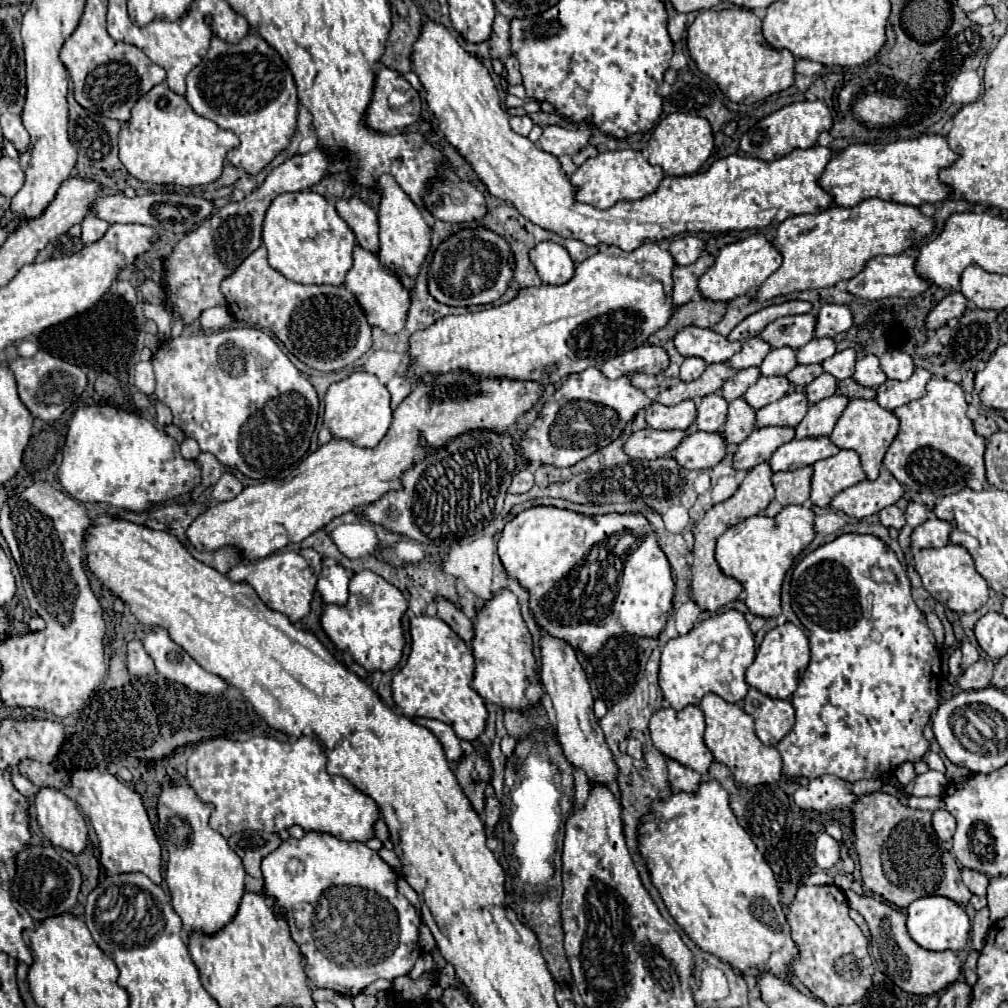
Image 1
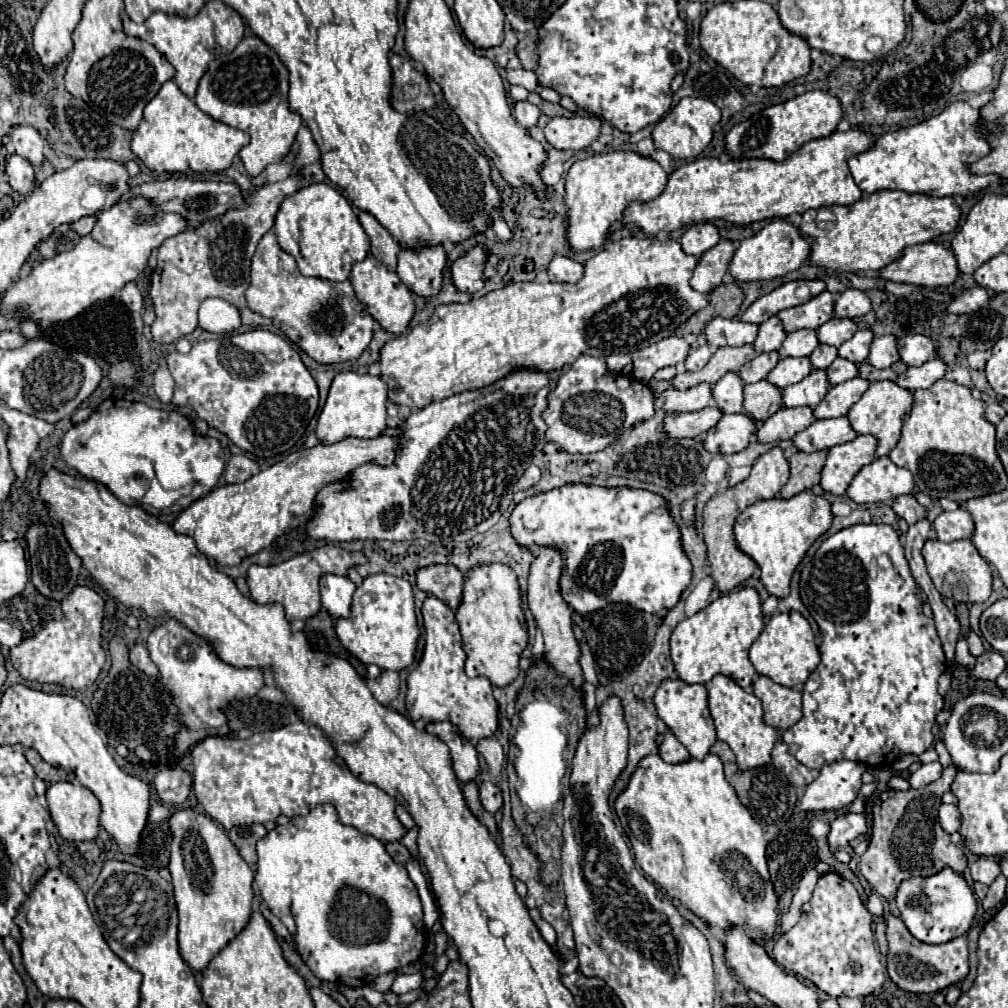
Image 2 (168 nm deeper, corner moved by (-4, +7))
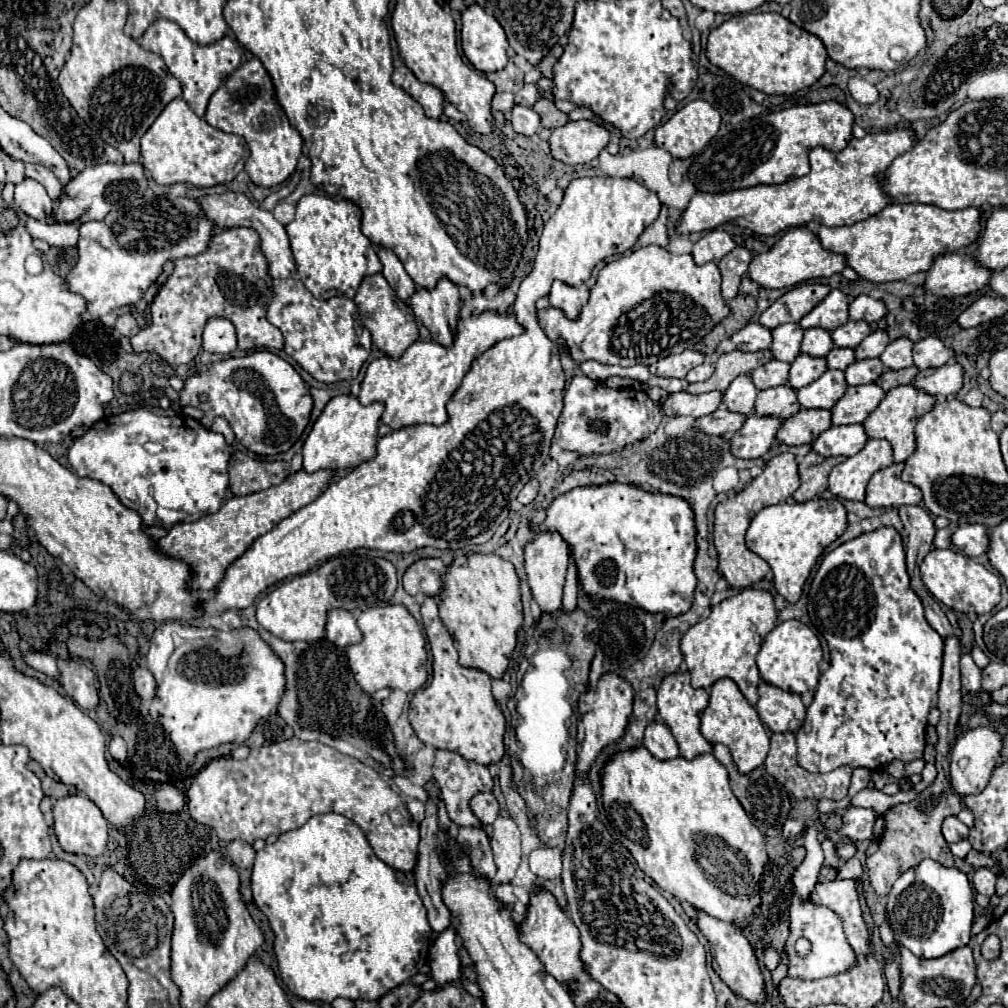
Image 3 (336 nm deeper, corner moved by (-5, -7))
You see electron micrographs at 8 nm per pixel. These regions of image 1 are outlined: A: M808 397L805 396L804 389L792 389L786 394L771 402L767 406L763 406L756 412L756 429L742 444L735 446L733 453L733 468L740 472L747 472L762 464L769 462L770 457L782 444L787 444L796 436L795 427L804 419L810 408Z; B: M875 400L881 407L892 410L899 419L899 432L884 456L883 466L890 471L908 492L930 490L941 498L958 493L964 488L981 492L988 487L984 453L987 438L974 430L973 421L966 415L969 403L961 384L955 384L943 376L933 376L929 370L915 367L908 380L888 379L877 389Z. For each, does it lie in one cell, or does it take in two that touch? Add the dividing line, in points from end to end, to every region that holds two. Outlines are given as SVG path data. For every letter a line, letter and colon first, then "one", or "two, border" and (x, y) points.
A: two, border (794, 428), (790, 426), (767, 425), (756, 429)
B: two, border (934, 376), (926, 383), (926, 390), (922, 396), (903, 403), (893, 410)

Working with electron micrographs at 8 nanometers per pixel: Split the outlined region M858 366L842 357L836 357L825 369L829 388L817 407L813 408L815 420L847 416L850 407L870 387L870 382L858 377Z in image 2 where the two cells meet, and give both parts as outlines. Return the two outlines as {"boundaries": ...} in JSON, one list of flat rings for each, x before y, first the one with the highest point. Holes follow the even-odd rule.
{"boundaries":[[[836,357,832,364,825,369,829,386,838,385,858,377,858,366,850,363,842,357]],[[854,377,844,383,829,386,824,399,813,408,815,420,847,416,850,407,860,400,868,387,870,382,861,377]]]}

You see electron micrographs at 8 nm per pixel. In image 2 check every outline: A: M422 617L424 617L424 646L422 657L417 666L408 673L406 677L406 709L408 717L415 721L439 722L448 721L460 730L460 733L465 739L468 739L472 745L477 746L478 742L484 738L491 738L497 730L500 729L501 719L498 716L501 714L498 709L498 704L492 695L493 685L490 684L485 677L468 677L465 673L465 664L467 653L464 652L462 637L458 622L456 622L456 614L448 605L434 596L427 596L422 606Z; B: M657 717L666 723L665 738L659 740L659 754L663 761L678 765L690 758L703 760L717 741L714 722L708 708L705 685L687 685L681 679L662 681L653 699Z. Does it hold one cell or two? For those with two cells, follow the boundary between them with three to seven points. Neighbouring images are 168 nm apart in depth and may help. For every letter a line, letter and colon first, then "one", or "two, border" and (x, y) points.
A: one
B: two, border (667, 730), (680, 743), (691, 757)

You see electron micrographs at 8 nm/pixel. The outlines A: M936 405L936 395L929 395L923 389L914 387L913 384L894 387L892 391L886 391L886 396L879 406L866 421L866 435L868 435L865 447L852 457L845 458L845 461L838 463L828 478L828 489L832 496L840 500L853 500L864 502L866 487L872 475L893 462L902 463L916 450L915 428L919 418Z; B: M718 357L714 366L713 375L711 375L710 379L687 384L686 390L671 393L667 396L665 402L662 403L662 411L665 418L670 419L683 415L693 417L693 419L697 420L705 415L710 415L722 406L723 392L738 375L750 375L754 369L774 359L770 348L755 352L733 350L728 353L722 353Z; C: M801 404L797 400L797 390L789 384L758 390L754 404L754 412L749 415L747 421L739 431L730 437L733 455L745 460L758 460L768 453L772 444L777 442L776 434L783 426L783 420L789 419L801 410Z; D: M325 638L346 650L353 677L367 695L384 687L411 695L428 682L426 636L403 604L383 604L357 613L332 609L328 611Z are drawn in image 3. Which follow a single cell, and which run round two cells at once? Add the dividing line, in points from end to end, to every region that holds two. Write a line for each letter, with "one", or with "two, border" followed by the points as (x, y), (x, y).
A: two, border (868, 438), (884, 438), (891, 446), (894, 461)
B: two, border (686, 389), (688, 392), (693, 393), (706, 392), (708, 390), (719, 390), (722, 392)
C: two, border (754, 412), (760, 415), (772, 414), (782, 420)
D: two, border (355, 613), (356, 626), (362, 636), (359, 642), (351, 644), (345, 649)

